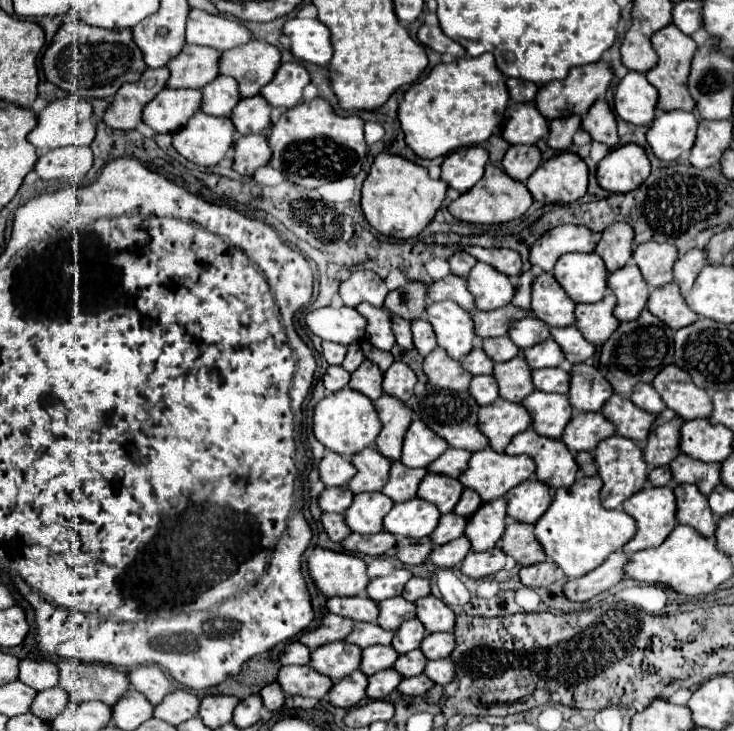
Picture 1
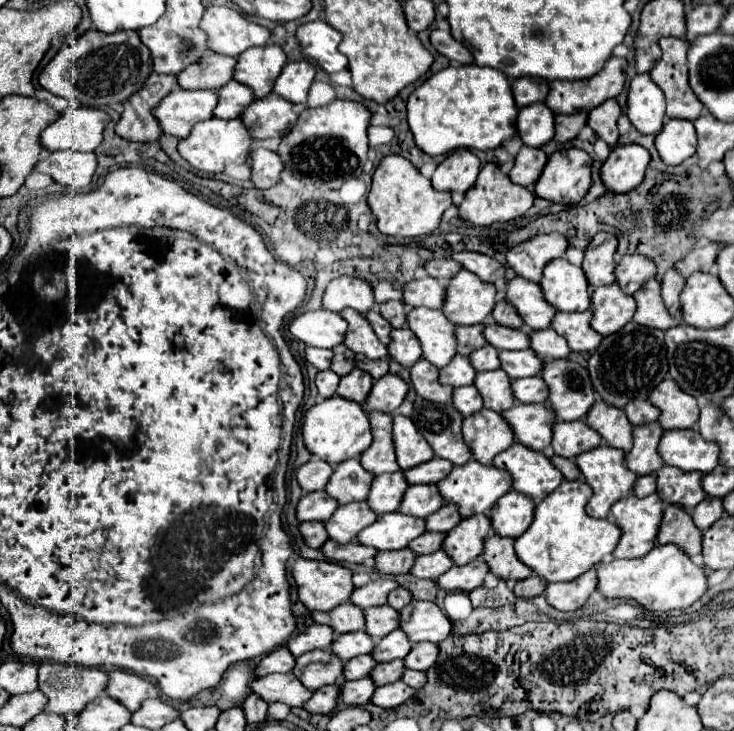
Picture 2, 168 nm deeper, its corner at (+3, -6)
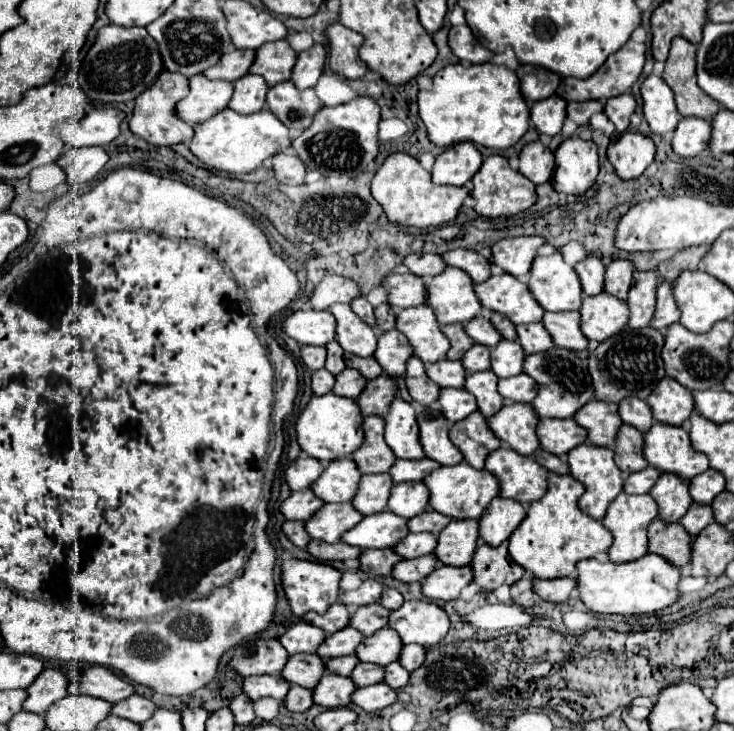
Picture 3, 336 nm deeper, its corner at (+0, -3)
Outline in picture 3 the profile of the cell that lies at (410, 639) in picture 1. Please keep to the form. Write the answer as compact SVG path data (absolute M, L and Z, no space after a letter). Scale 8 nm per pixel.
M382 628L374 632L374 636L364 638L354 654L358 656L360 662L372 662L378 666L386 666L398 660L400 650L402 650L402 640L398 638L398 632L394 632L392 628Z

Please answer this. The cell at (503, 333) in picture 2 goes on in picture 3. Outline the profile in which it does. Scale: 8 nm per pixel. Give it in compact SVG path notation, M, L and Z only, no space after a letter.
M480 314L478 318L466 322L466 324L464 324L464 332L466 332L476 344L484 344L484 346L488 346L488 348L492 348L494 344L498 344L498 342L502 340L502 336L494 330L494 326L490 324L490 320L488 320L484 314Z

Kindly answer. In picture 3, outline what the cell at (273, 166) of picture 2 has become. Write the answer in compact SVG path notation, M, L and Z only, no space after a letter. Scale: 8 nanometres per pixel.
M290 152L290 154L276 154L272 158L272 164L274 164L274 172L276 172L278 182L288 184L288 186L304 184L306 164L294 152Z

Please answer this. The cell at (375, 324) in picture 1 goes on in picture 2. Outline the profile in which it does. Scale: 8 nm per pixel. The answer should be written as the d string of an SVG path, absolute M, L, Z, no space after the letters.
M345 309L345 311L341 311L341 317L349 323L349 329L347 329L347 335L345 335L345 345L349 349L365 355L367 359L387 357L387 347L379 341L371 323L359 311Z

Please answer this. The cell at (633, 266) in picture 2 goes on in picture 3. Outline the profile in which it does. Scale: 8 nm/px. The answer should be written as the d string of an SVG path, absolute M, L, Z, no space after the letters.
M614 260L606 266L606 276L604 276L604 290L618 300L626 300L628 290L632 286L632 274L634 266L628 260Z

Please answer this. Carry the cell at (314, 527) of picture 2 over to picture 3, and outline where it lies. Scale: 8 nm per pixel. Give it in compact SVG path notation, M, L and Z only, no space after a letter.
M284 522L282 532L288 536L288 540L298 546L298 548L306 548L306 544L310 542L310 536L306 536L306 530L302 526L302 522Z

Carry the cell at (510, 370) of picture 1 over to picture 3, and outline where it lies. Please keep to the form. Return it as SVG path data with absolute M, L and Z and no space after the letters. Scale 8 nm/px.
M492 370L468 374L464 382L464 390L468 390L476 398L478 412L484 414L486 418L494 416L504 404L504 398L496 390L496 382L498 382L498 376Z

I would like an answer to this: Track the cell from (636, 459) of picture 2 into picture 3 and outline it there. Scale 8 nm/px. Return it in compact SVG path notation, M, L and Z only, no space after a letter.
M626 424L620 426L612 450L614 450L616 466L624 474L632 474L648 466L648 462L642 456L642 432L638 432L632 426Z

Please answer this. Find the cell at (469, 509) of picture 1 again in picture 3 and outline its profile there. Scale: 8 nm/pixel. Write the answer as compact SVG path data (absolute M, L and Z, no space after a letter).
M426 510L426 512L418 514L416 518L408 520L410 532L430 532L434 536L438 536L448 522L450 522L448 516L442 516L436 510Z

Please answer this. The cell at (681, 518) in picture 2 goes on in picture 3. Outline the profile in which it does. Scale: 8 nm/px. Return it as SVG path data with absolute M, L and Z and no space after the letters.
M652 520L648 526L648 552L658 554L678 568L690 562L690 536L682 524L662 524L662 520Z

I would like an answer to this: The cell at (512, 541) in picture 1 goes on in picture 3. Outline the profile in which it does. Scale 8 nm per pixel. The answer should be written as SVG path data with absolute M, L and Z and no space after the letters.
M506 542L498 548L488 548L488 544L482 544L476 548L472 562L472 582L480 586L482 592L492 592L502 584L514 584L518 582L526 570L522 570L506 552Z

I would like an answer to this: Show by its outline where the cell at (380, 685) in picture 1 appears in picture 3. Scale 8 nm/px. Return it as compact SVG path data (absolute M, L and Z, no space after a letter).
M326 674L316 684L316 688L312 692L312 700L314 700L314 704L324 706L324 708L340 708L340 706L350 704L350 694L354 690L356 690L356 686L350 678Z

